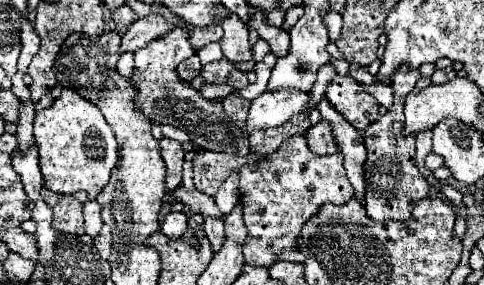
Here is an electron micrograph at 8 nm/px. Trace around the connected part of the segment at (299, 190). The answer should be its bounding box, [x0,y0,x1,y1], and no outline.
[239,135,353,267]

